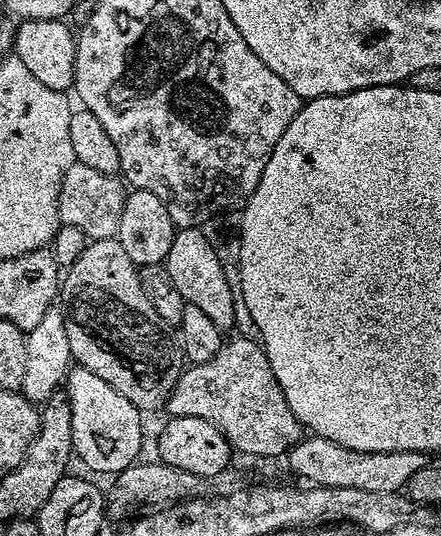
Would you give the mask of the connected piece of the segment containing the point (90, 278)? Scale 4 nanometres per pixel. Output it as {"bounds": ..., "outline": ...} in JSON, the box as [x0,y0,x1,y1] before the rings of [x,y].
{"bounds":[59,237,183,413],"outline":[[[116,237],[112,239],[94,239],[83,249],[79,261],[67,268],[63,282],[59,287],[59,295],[65,298],[63,314],[67,325],[67,341],[71,345],[73,363],[79,367],[91,369],[95,377],[103,377],[115,393],[123,393],[131,405],[135,405],[142,413],[157,411],[166,406],[169,393],[177,384],[183,370],[183,352],[165,336],[166,324],[161,322],[159,313],[155,313],[155,305],[147,301],[147,293],[143,293],[141,272],[127,257],[123,245]]]}

